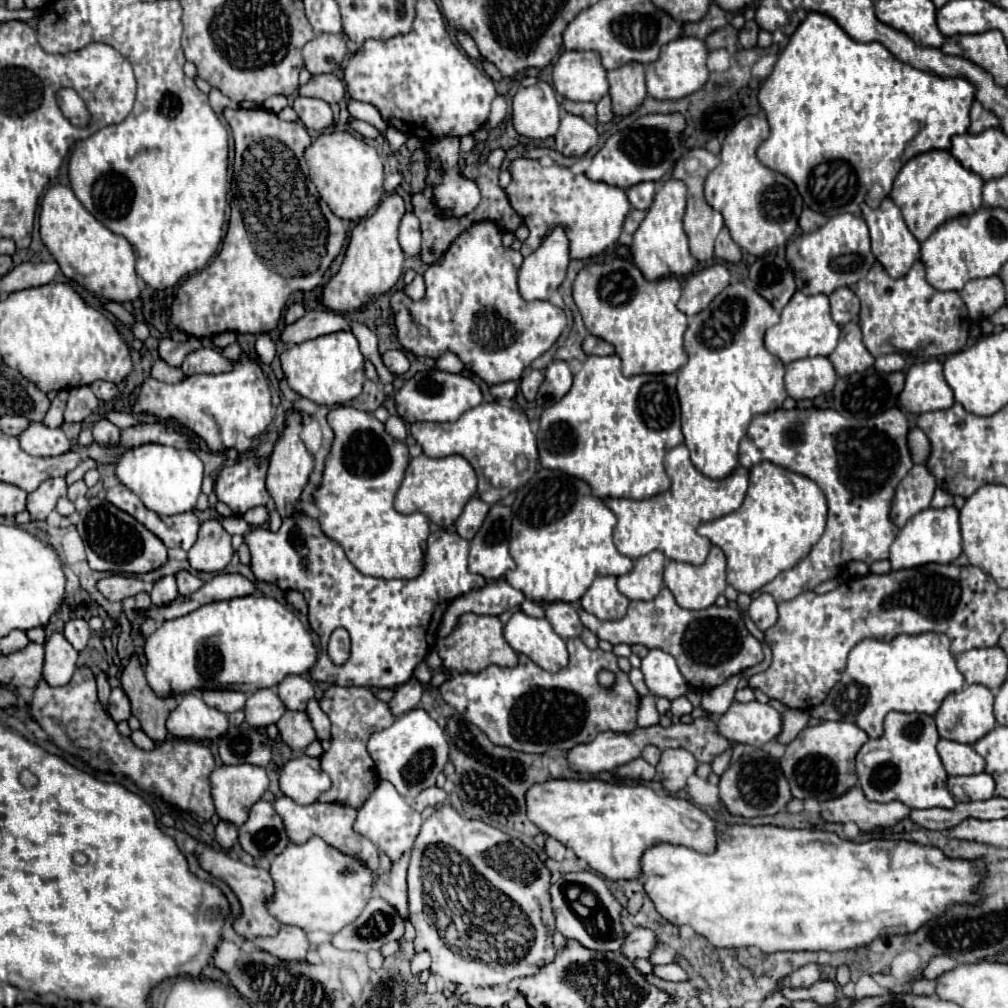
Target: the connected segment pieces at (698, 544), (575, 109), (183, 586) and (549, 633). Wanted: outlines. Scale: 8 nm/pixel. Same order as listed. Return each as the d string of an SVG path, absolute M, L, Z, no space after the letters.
M684 444L672 448L666 456L672 456L672 492L668 490L648 500L604 498L604 504L618 518L614 528L614 544L618 552L628 556L630 560L646 556L652 550L662 550L664 556L670 560L700 566L704 564L712 544L708 538L700 538L696 528L702 522L722 518L740 508L748 490L748 470L740 466L734 470L732 476L724 480L712 480L692 466L688 448Z
M562 100L560 104L564 112L570 112L574 116L582 116L588 124L596 124L596 104L592 102L572 102L572 100Z
M186 570L178 572L176 580L178 580L178 592L180 592L180 596L190 596L190 594L194 594L204 584L198 576L194 576L194 574L186 572Z
M520 610L504 626L504 638L514 652L526 654L548 672L558 672L568 664L566 642L546 618L532 618Z

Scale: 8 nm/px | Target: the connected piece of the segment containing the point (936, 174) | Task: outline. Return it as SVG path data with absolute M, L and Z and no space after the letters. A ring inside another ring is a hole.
M930 150L908 160L894 180L890 198L902 210L906 226L924 242L942 222L972 214L982 206L982 178L960 166L948 150Z

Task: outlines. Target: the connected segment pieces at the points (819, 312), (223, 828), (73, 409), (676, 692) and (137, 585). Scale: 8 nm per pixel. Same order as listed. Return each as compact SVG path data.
M796 292L796 296L792 296L792 300L788 302L788 308L784 308L784 312L780 314L780 322L766 330L764 344L768 352L778 356L784 364L790 364L808 356L828 356L836 348L838 336L840 326L830 316L828 296L804 296L802 292Z
M220 822L216 826L216 842L224 850L230 850L238 842L238 830L236 830L236 826L234 824L228 824L228 822Z
M90 386L72 388L68 406L64 412L64 422L84 422L98 410L98 398L90 390Z
M658 648L650 650L646 658L642 658L640 670L654 696L676 700L688 692L688 684L676 666L676 660Z
M108 576L98 582L98 590L108 598L110 602L122 602L128 596L136 596L140 592L150 592L152 584L146 584L140 578L134 576Z

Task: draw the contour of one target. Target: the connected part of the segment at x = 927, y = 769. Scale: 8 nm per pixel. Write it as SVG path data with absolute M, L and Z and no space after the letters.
M888 712L884 720L884 734L868 740L856 754L858 784L868 800L902 802L914 810L926 808L954 808L956 800L946 788L946 770L936 752L940 736L934 718L928 714Z

